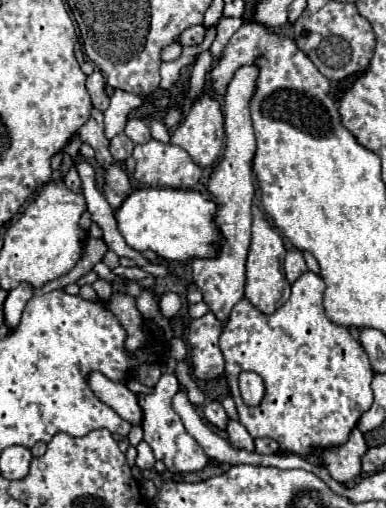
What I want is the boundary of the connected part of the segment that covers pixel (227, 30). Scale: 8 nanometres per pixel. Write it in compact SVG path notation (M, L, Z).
M221 18L221 22L217 24L217 38L213 42L213 46L209 48L211 56L217 60L223 52L223 48L227 46L229 38L233 36L233 32L243 24L243 18Z

